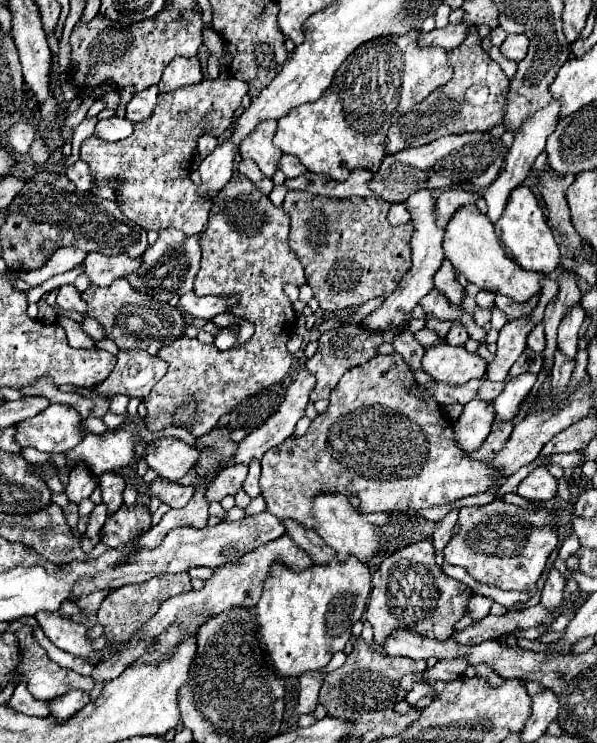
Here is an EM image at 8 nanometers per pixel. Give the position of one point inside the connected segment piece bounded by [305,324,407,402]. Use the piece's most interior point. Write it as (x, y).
(347, 346)

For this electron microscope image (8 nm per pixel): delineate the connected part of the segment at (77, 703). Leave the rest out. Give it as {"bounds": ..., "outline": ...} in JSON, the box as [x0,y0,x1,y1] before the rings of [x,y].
{"bounds":[49,690,87,722],"outline":[[[73,690],[73,692],[67,692],[59,698],[53,698],[49,700],[49,706],[51,706],[51,716],[57,720],[57,722],[67,722],[71,716],[75,716],[75,712],[79,712],[87,702],[83,702],[83,692],[81,690]]]}

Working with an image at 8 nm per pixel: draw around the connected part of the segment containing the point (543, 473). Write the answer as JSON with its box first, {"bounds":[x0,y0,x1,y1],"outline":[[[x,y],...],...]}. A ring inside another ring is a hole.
{"bounds":[517,468,557,502],"outline":[[[535,468],[527,478],[517,486],[517,494],[529,502],[543,502],[557,496],[557,480],[549,474],[547,468]]]}

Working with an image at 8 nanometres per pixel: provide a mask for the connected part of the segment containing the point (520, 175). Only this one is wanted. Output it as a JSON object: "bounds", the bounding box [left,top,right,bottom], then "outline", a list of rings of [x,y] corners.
{"bounds":[483,102,559,222],"outline":[[[551,102],[547,108],[535,112],[525,124],[523,128],[515,134],[515,142],[507,154],[507,160],[505,160],[505,168],[501,170],[501,174],[495,178],[495,182],[485,190],[483,198],[489,206],[487,210],[487,216],[491,222],[497,222],[501,218],[501,214],[505,212],[505,206],[507,206],[507,200],[509,200],[509,194],[519,186],[523,184],[523,180],[527,178],[527,174],[531,172],[531,166],[535,162],[535,158],[545,150],[545,140],[547,136],[555,130],[557,126],[557,114],[559,114],[559,102]]]}

